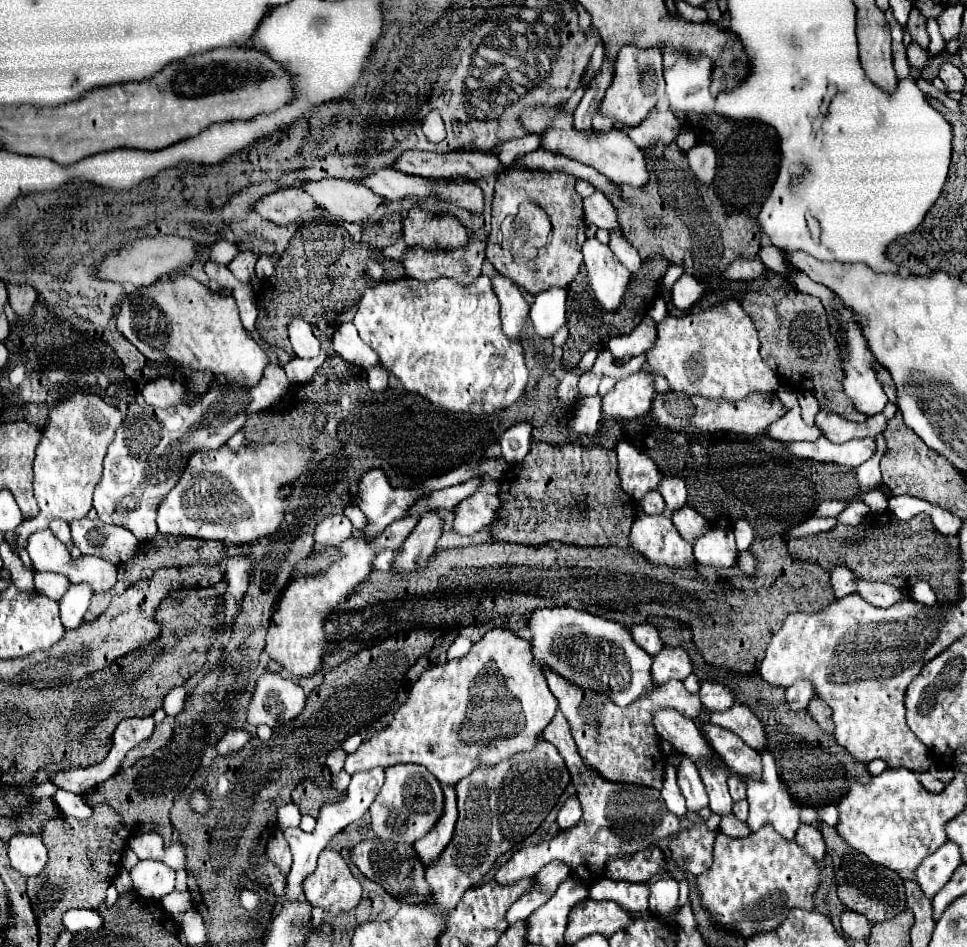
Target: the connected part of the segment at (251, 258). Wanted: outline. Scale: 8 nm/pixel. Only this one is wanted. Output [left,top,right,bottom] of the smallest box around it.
[229,250,257,282]

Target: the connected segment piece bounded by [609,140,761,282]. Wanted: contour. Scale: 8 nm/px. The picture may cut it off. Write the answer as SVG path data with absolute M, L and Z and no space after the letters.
M655 142L653 146L643 148L647 158L647 170L651 170L651 182L647 182L643 192L621 192L619 198L609 198L617 210L617 220L623 228L625 238L637 248L641 258L653 256L653 252L661 252L671 264L683 264L687 274L693 274L705 282L719 282L723 270L735 258L755 258L761 244L759 244L759 222L743 212L729 214L721 200L715 194L711 184L701 184L687 164L687 156L683 150L677 148L677 142L671 144Z

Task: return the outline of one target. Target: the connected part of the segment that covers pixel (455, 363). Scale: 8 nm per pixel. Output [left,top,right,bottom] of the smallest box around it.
[353,276,529,414]

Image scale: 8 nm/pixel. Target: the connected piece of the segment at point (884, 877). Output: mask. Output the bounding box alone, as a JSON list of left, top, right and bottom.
[823,824,905,924]

